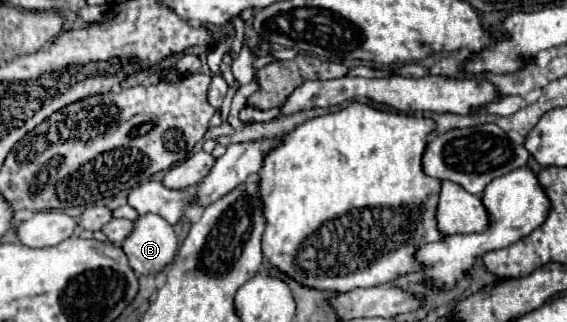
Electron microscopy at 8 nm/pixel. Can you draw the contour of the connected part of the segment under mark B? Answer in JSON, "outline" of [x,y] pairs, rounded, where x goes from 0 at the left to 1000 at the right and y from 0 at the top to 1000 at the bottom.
{"outline":[[[270,661],[245,668],[235,699],[238,711],[213,761],[231,835],[249,854],[287,842],[312,780],[312,730],[305,705]]]}

